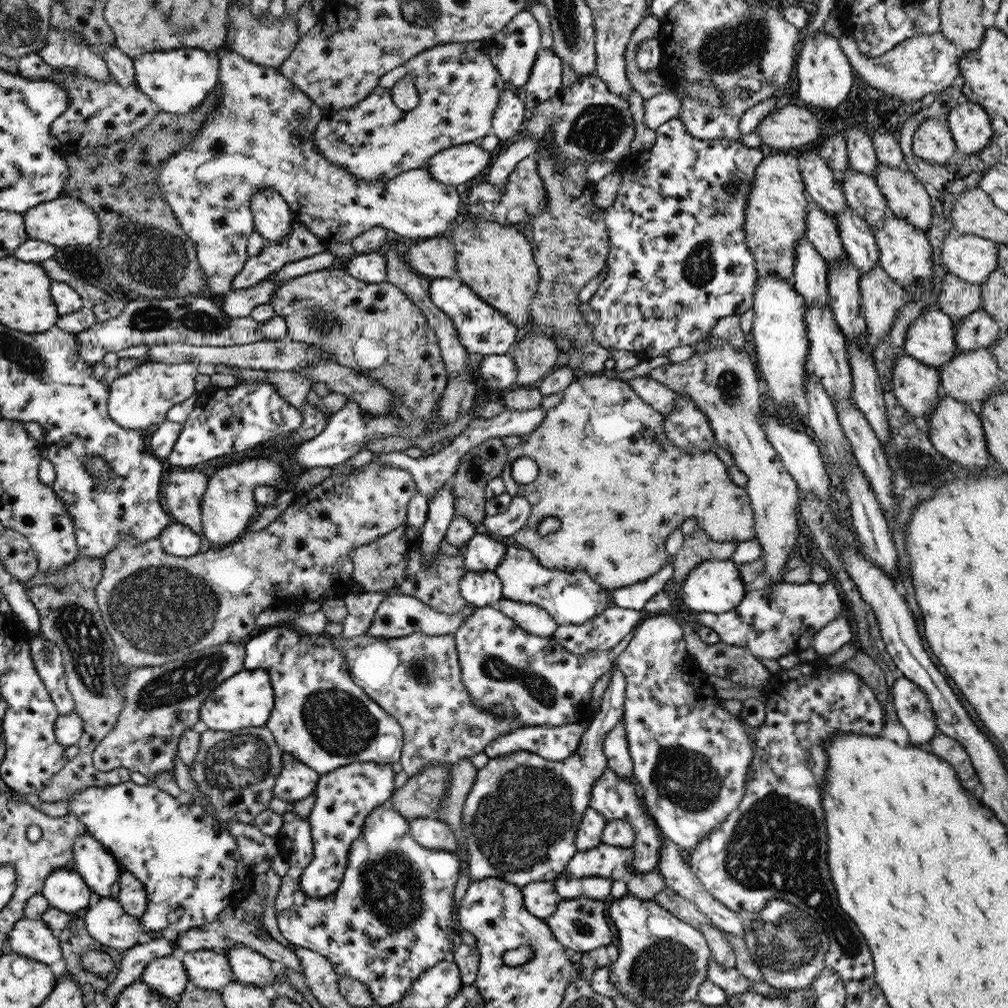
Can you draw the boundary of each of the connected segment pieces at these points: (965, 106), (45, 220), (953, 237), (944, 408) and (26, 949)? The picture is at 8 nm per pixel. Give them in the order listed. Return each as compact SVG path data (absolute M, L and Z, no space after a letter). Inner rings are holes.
M963 99L945 117L959 155L978 154L988 142L993 144L995 133L990 125L991 118L980 104Z
M64 195L56 198L56 200L39 204L39 206L31 208L28 212L24 212L23 216L28 238L41 240L58 248L76 246L76 244L88 246L94 240L98 240L98 236L100 236L101 222L99 216L92 211L92 207L72 196Z
M954 231L942 240L940 259L949 274L952 274L970 284L984 284L988 276L998 269L998 246L991 240L976 235L960 235Z
M950 396L941 397L938 408L926 416L926 421L930 425L931 431L928 433L933 446L938 452L944 454L950 460L960 462L962 466L966 466L971 472L985 472L988 466L989 454L987 443L985 440L984 428L982 427L978 413L975 413L970 406L950 398Z
M41 919L20 920L8 934L6 945L10 952L49 966L62 958L58 940L52 936L50 926Z

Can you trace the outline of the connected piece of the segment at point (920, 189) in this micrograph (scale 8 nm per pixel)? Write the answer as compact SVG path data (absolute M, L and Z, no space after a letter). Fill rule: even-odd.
M879 163L874 178L890 212L928 234L932 225L932 199L916 176L905 166L890 168Z

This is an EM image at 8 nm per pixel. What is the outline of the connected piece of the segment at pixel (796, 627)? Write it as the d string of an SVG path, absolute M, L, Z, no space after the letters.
M811 580L806 584L782 582L746 592L740 604L728 612L702 612L692 622L692 627L697 630L697 624L704 624L726 644L744 647L755 657L777 660L786 654L798 655L812 647L814 635L842 614L842 598L830 581L821 584Z

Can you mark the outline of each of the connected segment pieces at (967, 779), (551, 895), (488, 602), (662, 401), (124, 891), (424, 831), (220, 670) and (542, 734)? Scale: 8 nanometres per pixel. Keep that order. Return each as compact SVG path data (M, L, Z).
M936 734L929 743L932 747L932 754L936 754L938 758L942 758L954 766L958 780L964 782L964 788L974 790L978 786L979 778L976 769L960 742L944 734Z
M536 881L521 887L524 907L538 919L546 920L553 915L563 899L554 886L554 881Z
M494 571L466 572L460 581L460 592L467 604L476 608L496 606L503 597L502 581Z
M650 376L635 377L627 380L627 382L630 388L633 388L634 392L636 392L644 402L652 406L653 410L663 415L666 415L668 411L672 412L672 407L674 407L674 403L676 403L676 392L671 388L654 380Z
M122 870L120 878L120 892L117 900L129 916L140 919L147 910L147 890L139 878L132 872Z
M418 817L410 819L409 824L410 832L420 846L429 849L447 849L454 852L459 850L458 840L446 822L433 817Z
M224 643L205 648L203 651L193 652L183 659L176 659L171 663L164 663L162 666L130 669L122 684L122 692L126 699L124 699L123 711L119 715L119 722L92 754L95 768L102 773L139 771L153 783L157 783L161 777L173 778L174 760L176 760L179 743L184 732L193 730L196 722L202 719L203 703L206 702L212 691L220 683L244 669L245 659L245 643Z
M587 722L518 727L496 737L486 745L483 753L489 757L498 757L526 751L536 753L546 760L561 761L578 748L587 727Z

